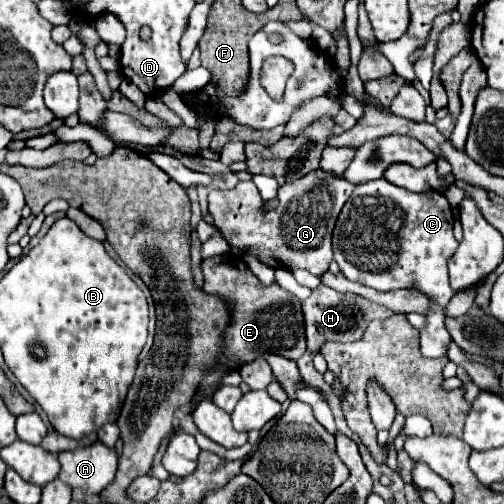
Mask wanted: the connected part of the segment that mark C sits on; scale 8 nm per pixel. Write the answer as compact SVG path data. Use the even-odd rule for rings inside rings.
M377 179L373 183L365 183L353 189L353 195L341 209L341 215L335 223L333 231L333 253L335 261L341 267L341 273L357 283L373 287L377 291L391 291L391 289L407 289L413 287L419 293L431 299L431 309L427 311L425 327L419 331L419 345L425 357L445 357L445 347L449 345L451 337L445 329L445 305L453 297L449 287L447 275L447 261L449 255L457 249L457 241L453 237L453 211L445 199L445 195L437 191L413 193L401 189L385 179Z

